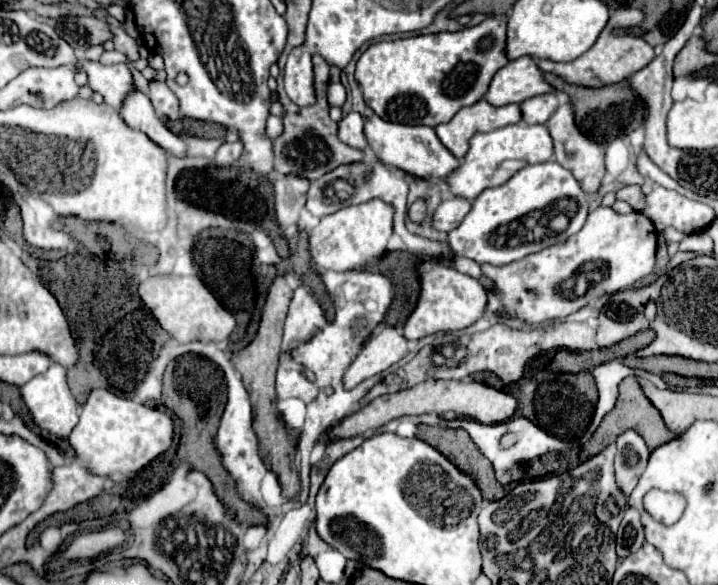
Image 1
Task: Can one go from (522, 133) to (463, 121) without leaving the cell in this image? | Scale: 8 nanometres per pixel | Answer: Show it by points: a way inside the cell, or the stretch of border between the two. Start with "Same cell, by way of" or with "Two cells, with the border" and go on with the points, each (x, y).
Two cells, with the border (459, 161), (462, 161), (468, 153), (472, 136), (480, 132), (491, 132), (510, 124), (523, 122)

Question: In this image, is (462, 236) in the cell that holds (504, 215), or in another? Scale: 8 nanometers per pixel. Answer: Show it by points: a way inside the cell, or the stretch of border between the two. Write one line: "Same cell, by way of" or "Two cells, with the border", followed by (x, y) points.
Same cell, by way of (483, 225)

